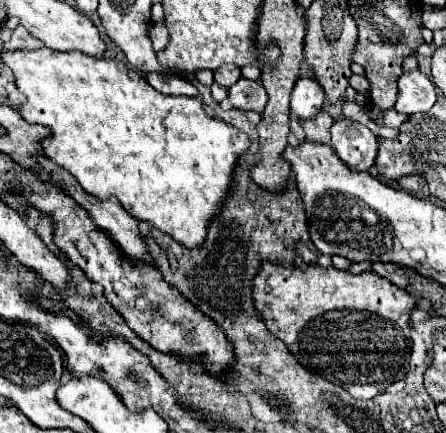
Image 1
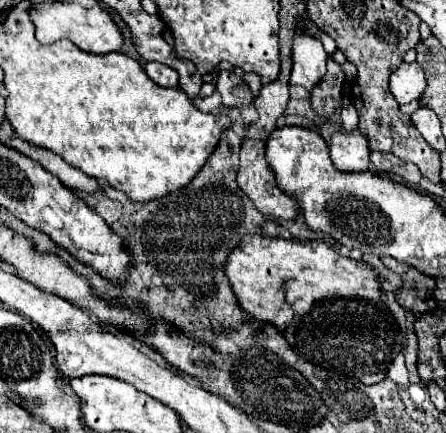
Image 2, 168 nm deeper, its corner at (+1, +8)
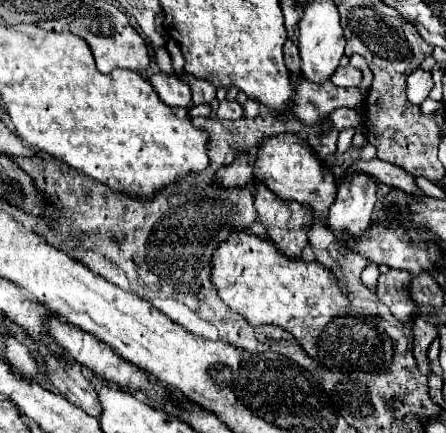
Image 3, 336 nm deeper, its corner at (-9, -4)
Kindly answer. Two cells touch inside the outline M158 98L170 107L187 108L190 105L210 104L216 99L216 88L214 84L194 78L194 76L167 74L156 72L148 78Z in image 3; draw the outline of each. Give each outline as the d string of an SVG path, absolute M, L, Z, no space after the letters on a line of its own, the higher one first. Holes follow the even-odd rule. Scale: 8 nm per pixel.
M156 72L148 78L158 98L170 107L187 108L192 105L191 88L175 73Z
M181 75L181 80L184 80L188 86L191 88L192 94L192 105L199 106L204 104L210 104L212 100L216 99L216 88L214 84L202 80L199 78L194 78L194 76Z

